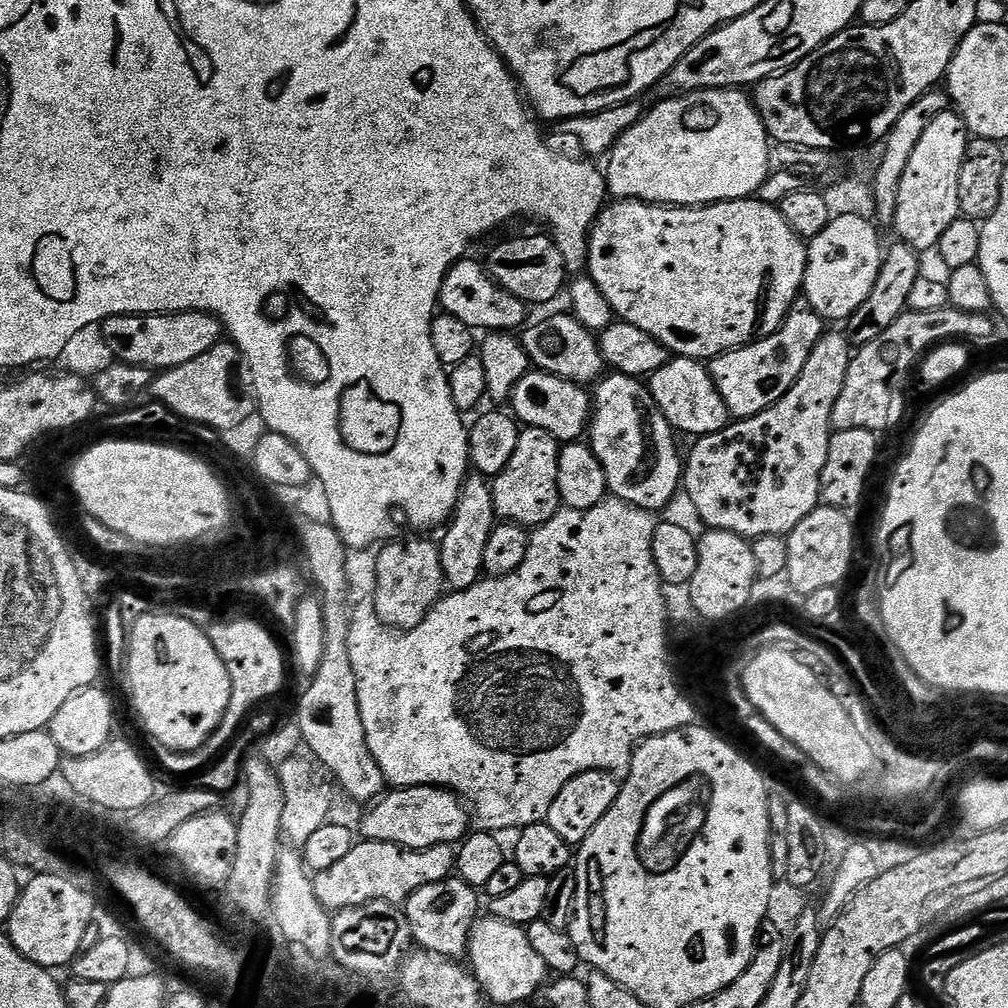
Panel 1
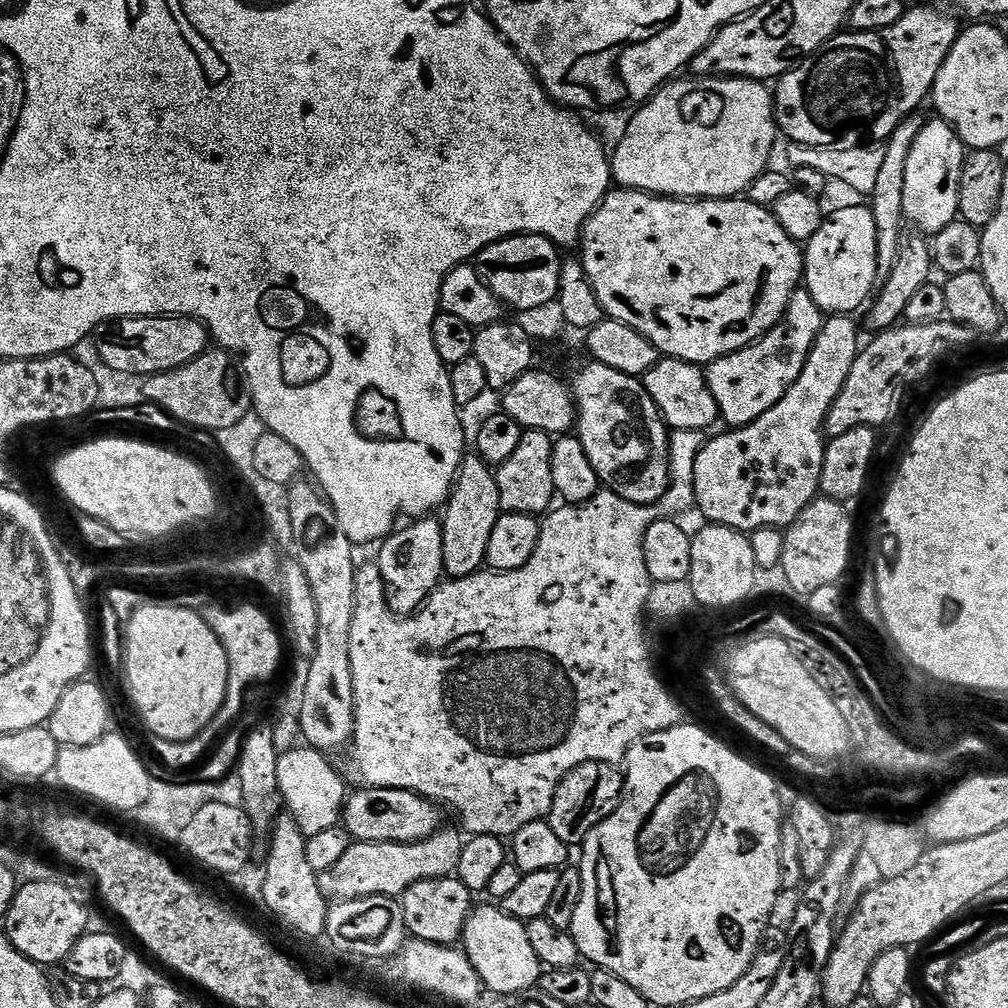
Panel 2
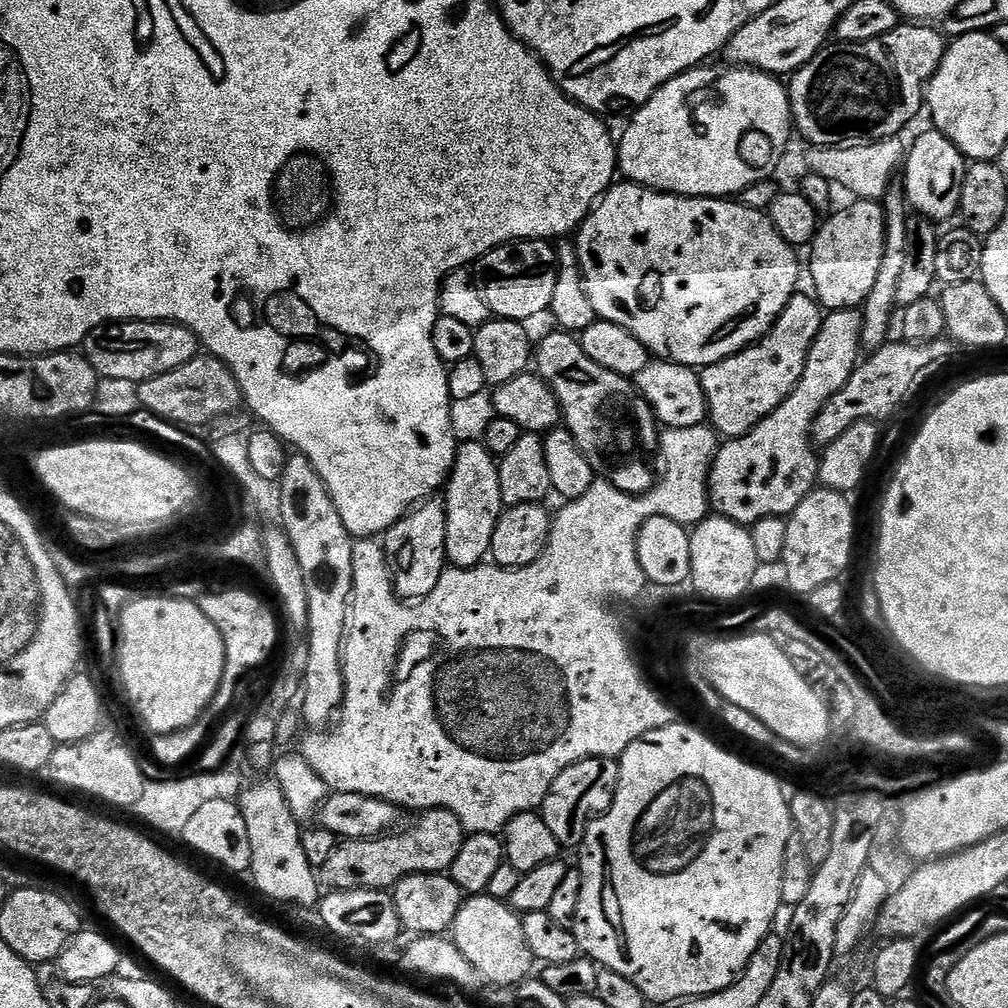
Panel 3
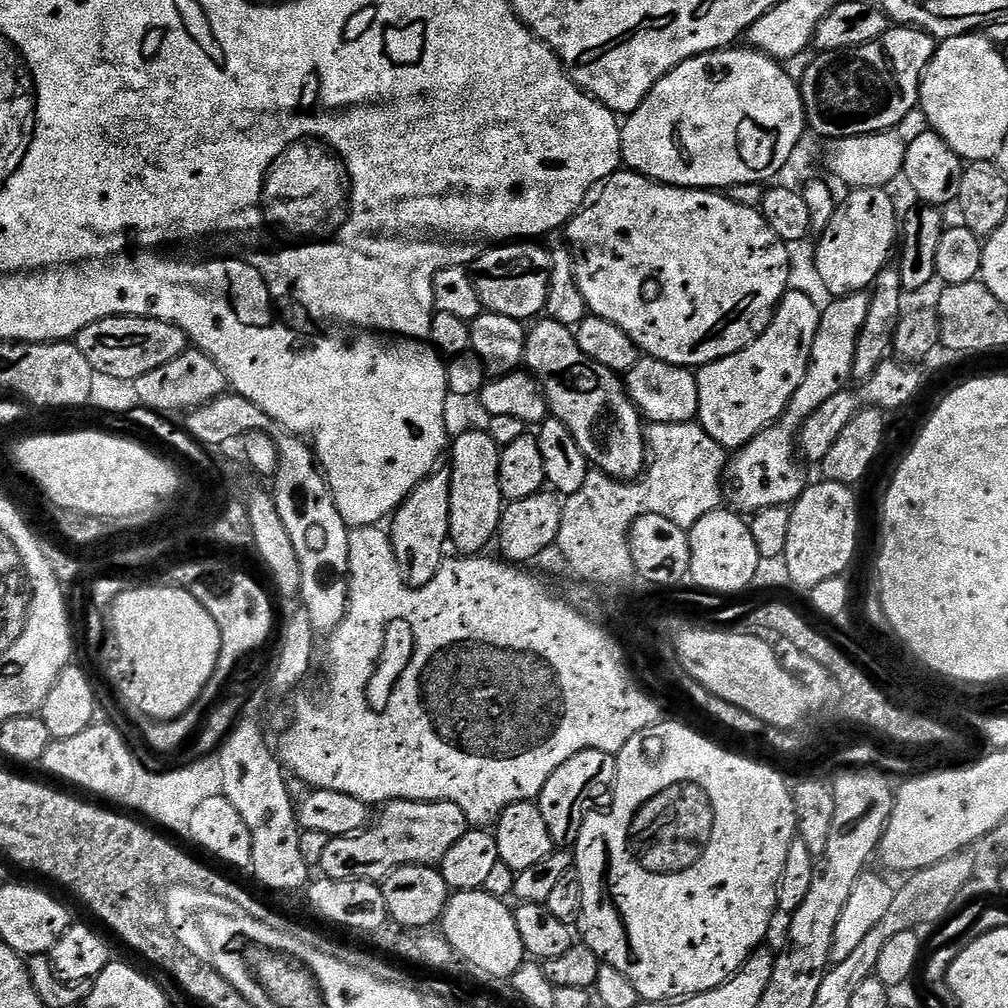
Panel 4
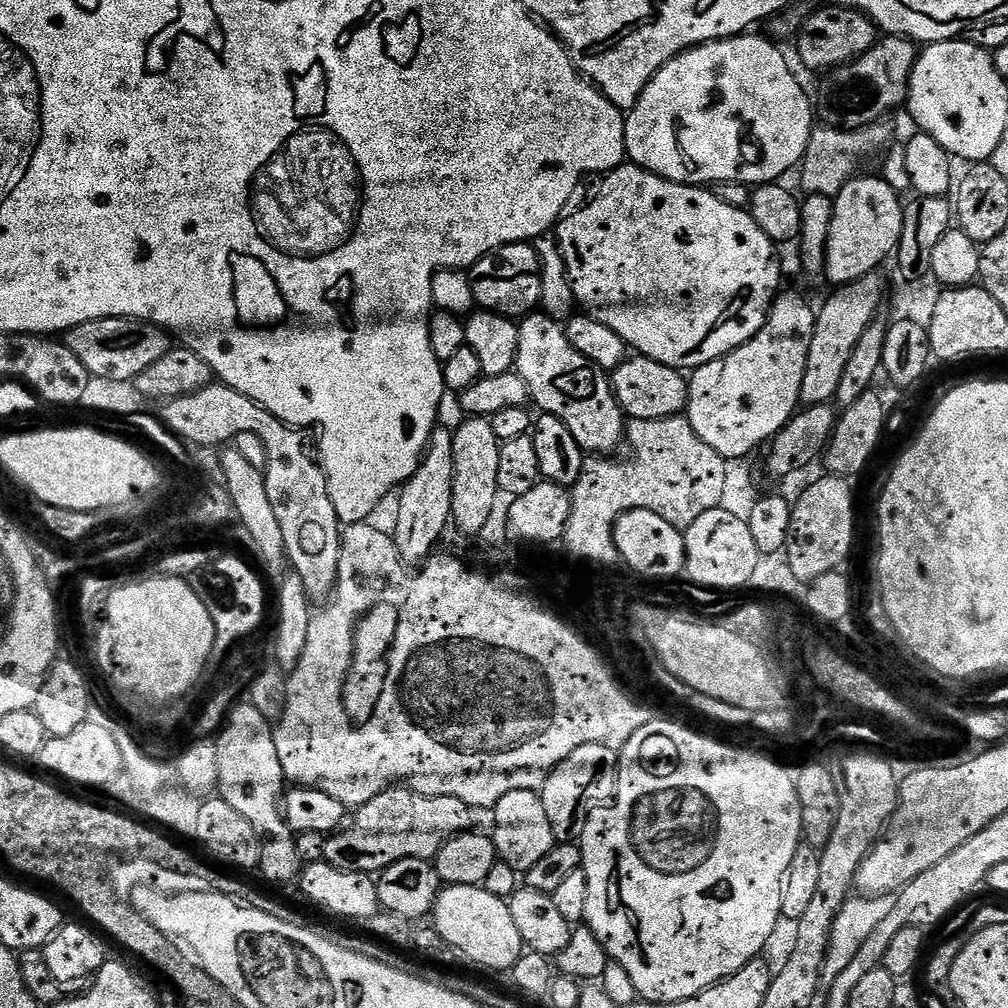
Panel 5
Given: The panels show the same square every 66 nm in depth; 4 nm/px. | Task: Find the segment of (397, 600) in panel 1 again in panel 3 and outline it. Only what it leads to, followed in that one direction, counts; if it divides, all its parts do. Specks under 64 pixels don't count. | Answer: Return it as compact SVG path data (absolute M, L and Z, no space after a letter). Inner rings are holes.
M429 498L416 505L394 527L383 533L384 558L392 571L392 586L401 598L429 596L442 578L446 554L446 510L443 499Z

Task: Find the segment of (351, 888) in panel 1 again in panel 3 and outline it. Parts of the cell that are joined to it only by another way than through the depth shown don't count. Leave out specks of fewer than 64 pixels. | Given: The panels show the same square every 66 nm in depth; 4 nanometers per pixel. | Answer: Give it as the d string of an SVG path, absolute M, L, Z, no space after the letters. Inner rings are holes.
M430 808L421 811L417 816L420 817L417 818L416 825L406 829L405 832L397 831L395 834L385 834L366 840L346 840L337 843L334 854L330 854L330 858L326 858L324 865L318 869L323 883L336 890L342 888L391 890L396 887L398 881L410 874L447 873L454 864L454 858L458 858L458 850L462 850L466 839L462 822L458 822L458 814L445 808Z

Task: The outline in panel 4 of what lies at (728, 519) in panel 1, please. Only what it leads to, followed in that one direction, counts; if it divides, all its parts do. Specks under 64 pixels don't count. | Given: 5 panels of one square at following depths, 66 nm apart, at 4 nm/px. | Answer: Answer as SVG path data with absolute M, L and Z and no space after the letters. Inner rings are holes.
M855 292L849 296L835 297L828 302L832 304L823 305L818 334L814 338L802 386L794 390L794 398L790 398L779 420L775 420L770 427L763 428L755 438L746 442L746 446L735 449L733 456L736 457L733 460L731 457L726 468L726 480L727 483L732 483L731 503L741 513L755 514L770 506L791 506L803 494L806 479L804 480L804 472L800 469L801 461L798 459L800 428L806 418L810 418L810 414L814 414L818 406L822 406L822 402L830 402L834 394L849 387L854 366L854 346L858 346L858 334L862 330L862 322L866 320L868 297L868 292Z

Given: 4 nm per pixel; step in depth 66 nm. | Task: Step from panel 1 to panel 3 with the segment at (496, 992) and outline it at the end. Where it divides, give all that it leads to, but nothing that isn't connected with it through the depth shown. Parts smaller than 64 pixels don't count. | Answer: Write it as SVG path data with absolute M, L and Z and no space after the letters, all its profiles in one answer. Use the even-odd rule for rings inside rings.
M487 894L469 895L454 918L450 938L492 984L517 986L533 975L534 957L522 934L522 919L505 901Z

